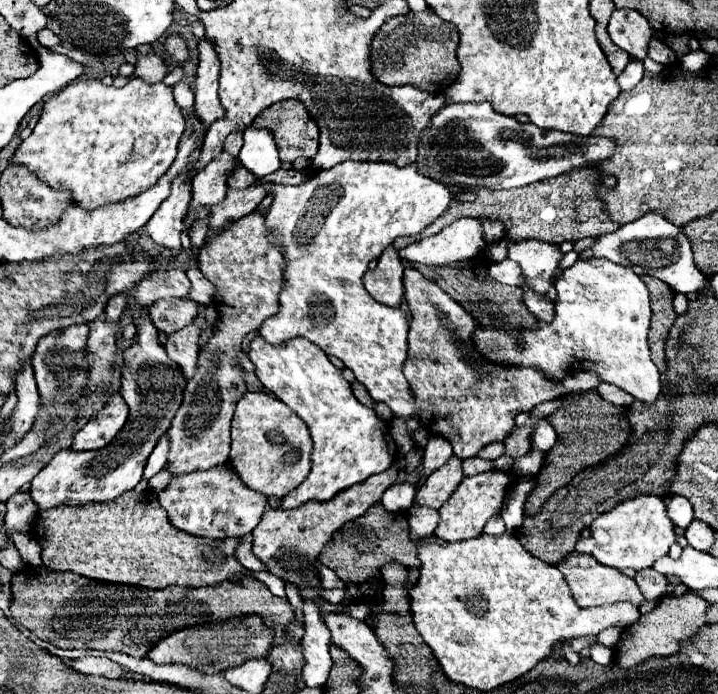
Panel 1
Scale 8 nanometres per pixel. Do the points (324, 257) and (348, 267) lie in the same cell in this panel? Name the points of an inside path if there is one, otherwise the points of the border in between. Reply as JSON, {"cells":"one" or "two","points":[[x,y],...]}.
{"cells":"one","points":[[329,262]]}

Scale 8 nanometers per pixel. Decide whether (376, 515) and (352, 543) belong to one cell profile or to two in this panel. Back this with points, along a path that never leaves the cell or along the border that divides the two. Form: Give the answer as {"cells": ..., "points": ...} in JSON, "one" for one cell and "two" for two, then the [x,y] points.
{"cells":"one","points":[[366,530]]}

